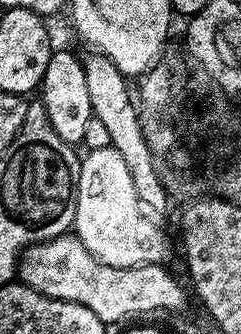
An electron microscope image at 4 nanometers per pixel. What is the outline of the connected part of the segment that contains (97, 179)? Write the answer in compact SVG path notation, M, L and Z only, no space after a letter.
M109 147L105 150L93 150L87 152L79 161L79 185L75 187L75 222L73 225L74 235L78 236L79 241L89 250L89 254L93 254L96 260L100 260L105 266L113 266L114 268L136 268L142 264L163 264L165 258L163 255L167 252L167 236L163 233L163 228L159 225L156 209L149 206L149 202L141 199L141 194L137 194L137 186L133 182L133 174L129 172L129 166L125 164L125 158L121 158L121 154L117 154L115 148Z

